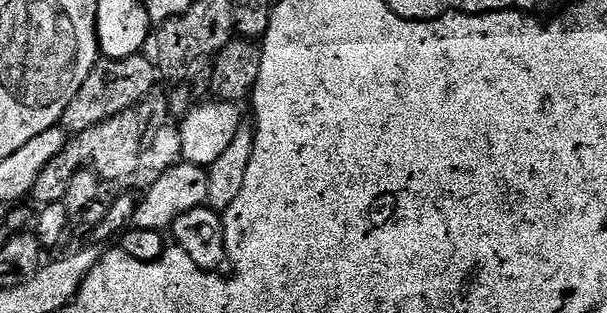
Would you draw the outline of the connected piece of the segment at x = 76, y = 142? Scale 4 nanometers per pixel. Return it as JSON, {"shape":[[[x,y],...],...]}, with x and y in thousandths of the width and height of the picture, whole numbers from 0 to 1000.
{"shape":[[[245,310],[226,342],[208,348],[188,374],[181,374],[165,403],[152,403],[117,435],[104,482],[89,502],[76,540],[63,565],[53,607],[51,633],[72,655],[100,652],[115,607],[119,569],[133,537],[152,530],[166,575],[204,572],[217,559],[237,521],[244,479],[257,457],[264,415],[275,399],[278,380],[278,332],[267,313]]]}

